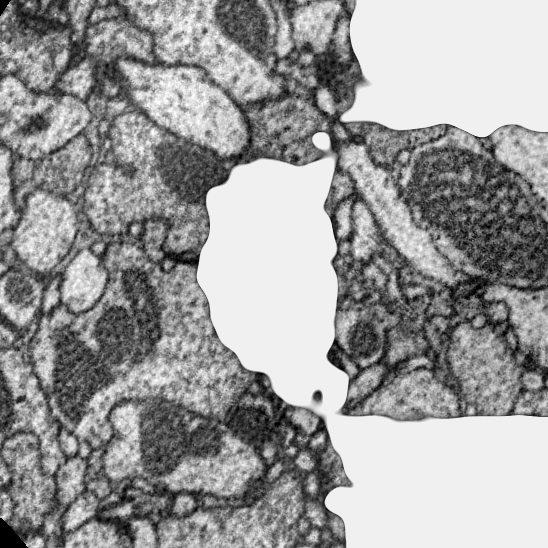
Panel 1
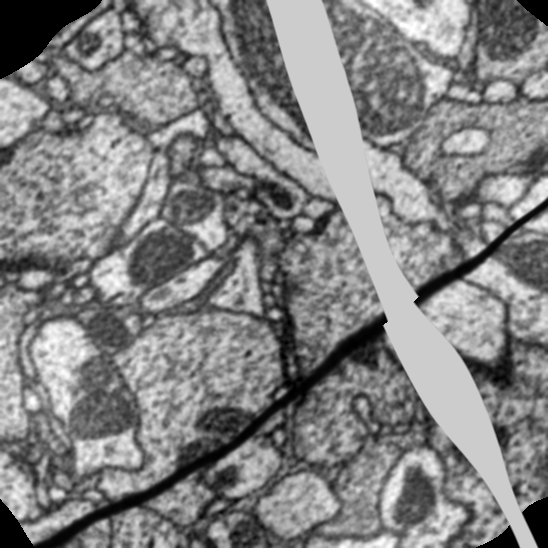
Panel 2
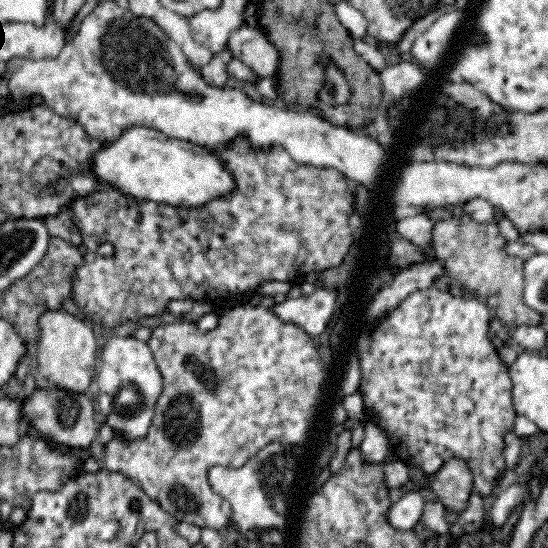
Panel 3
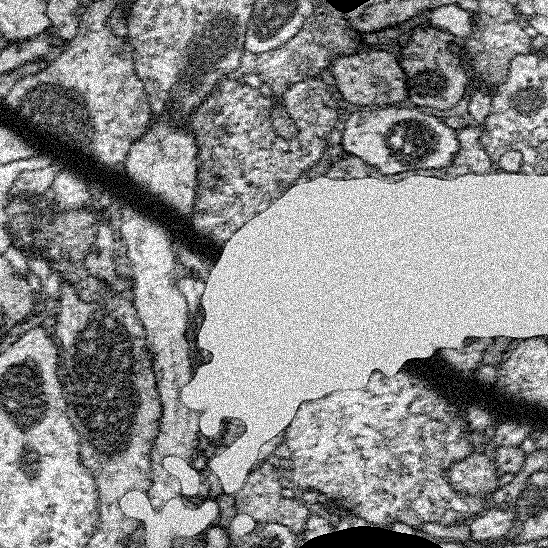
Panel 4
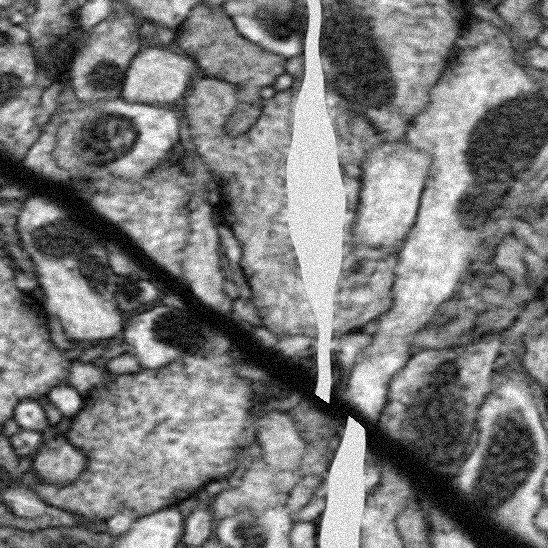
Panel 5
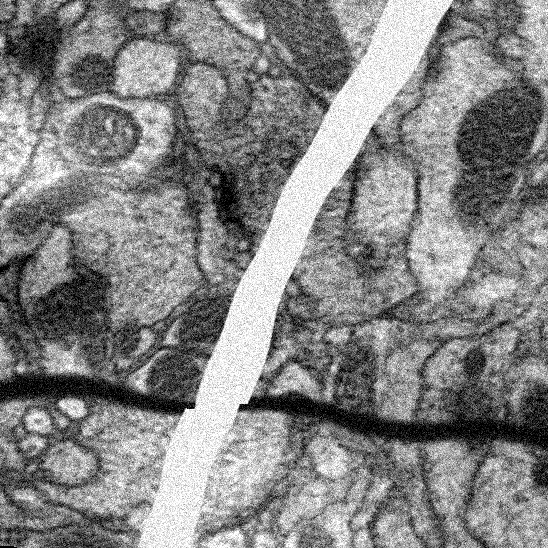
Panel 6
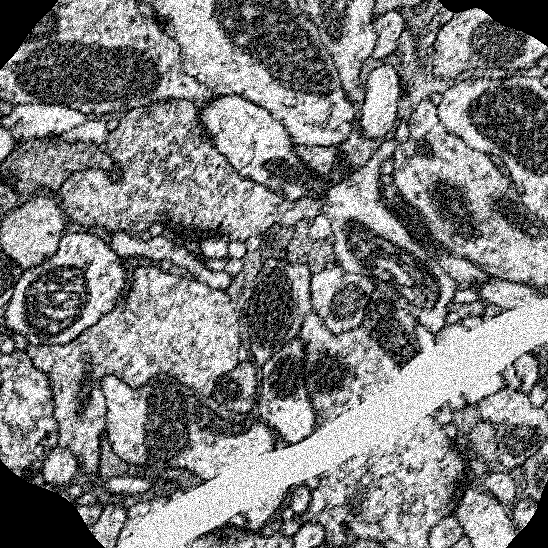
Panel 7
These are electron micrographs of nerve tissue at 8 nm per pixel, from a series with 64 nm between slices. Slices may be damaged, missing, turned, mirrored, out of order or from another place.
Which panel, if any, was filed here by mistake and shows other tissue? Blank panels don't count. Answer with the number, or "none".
none

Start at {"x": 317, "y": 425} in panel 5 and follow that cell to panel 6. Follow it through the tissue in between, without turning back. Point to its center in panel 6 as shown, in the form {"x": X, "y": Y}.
{"x": 357, "y": 441}

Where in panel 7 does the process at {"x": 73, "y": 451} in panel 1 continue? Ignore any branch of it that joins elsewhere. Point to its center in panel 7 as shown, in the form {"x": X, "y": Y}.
{"x": 61, "y": 467}

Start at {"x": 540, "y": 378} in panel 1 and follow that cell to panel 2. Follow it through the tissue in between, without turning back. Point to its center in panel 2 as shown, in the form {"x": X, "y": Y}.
{"x": 134, "y": 42}

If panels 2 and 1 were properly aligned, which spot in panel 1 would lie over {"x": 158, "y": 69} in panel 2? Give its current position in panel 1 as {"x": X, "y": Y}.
{"x": 498, "y": 357}

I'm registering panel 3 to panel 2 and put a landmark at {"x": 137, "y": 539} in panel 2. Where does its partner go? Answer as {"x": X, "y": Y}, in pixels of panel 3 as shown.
{"x": 120, "y": 514}

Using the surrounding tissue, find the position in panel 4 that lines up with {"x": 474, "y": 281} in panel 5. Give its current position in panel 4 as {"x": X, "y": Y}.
{"x": 102, "y": 218}

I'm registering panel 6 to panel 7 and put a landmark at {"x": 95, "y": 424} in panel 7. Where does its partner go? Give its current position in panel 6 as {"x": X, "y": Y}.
{"x": 24, "y": 241}

